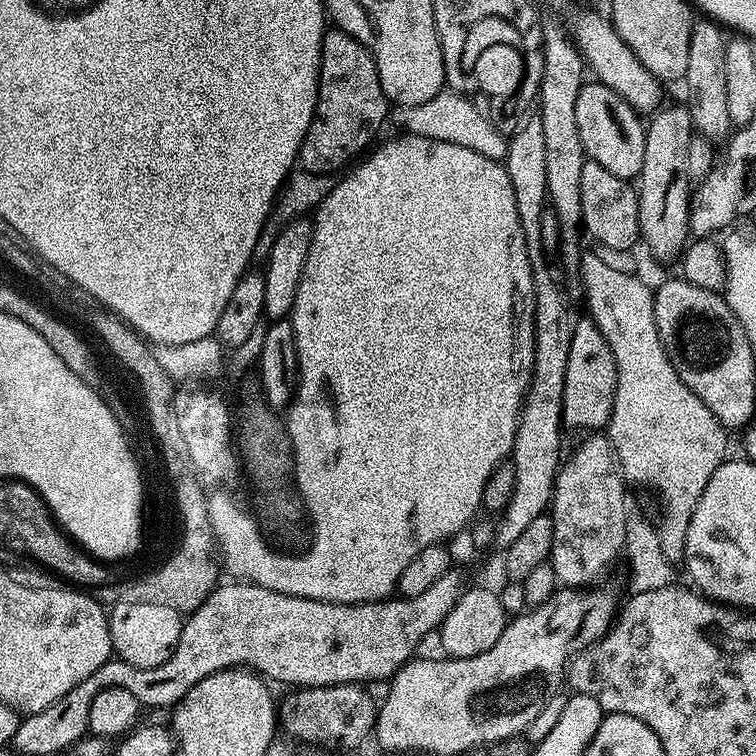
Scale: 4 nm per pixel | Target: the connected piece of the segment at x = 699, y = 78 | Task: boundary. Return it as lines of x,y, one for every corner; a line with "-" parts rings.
700,18
693,23
690,34
690,58
686,62
686,74
682,81
683,87
688,87
686,107
692,114
693,129
711,142
723,141
734,128
730,110
726,110
726,46
728,40
724,34
726,34
725,29
713,19

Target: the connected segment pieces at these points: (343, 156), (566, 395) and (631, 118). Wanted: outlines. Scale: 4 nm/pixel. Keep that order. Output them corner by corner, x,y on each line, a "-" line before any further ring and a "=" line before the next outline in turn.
329,27
322,38
318,98
310,130
306,130
306,138
300,147
299,167
305,172
329,174
347,169
369,147
367,144
389,116
390,101
384,95
376,63
368,48
342,29
=
591,318
576,320
570,354
566,358
566,382
562,390
562,424
565,429
577,428
580,434
592,434
608,427
616,393
616,363
614,354
602,338
602,330
=
586,82
580,88
578,102
574,102
574,119
578,121
578,134
582,138
587,159
598,162
598,166
606,166
610,174
623,180
632,182
639,177
642,160
646,155
646,124
641,113
631,108
617,92
605,84

